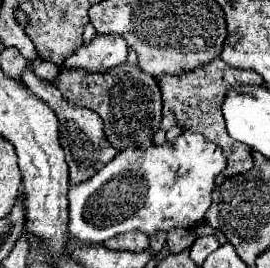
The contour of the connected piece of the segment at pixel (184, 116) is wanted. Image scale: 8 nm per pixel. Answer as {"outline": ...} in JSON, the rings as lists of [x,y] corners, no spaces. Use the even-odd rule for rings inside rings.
{"outline":[[[217,57],[213,63],[209,63],[207,67],[199,69],[199,71],[191,71],[187,75],[181,77],[171,77],[165,75],[163,79],[157,79],[161,93],[163,93],[163,121],[161,121],[161,129],[169,129],[173,125],[181,125],[183,129],[193,129],[203,133],[207,139],[211,139],[215,145],[219,145],[223,149],[223,155],[227,157],[227,167],[223,171],[223,177],[219,175],[217,183],[223,183],[223,179],[249,171],[253,167],[253,159],[251,159],[251,147],[247,147],[245,143],[239,143],[235,139],[231,139],[225,131],[225,123],[223,123],[223,113],[221,113],[221,103],[223,103],[223,95],[227,95],[227,91],[231,87],[239,87],[239,79],[237,79],[237,69],[227,65],[221,57]]]}

